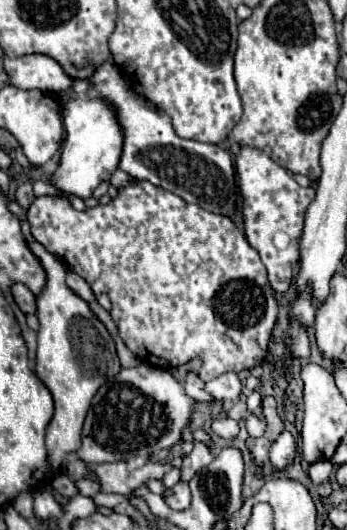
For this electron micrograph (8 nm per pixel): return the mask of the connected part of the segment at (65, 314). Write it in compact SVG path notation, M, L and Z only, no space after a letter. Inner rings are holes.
M23 222L21 228L31 252L41 262L47 276L43 292L39 292L39 296L35 298L37 318L39 318L35 372L43 380L43 384L49 388L55 400L55 414L47 426L45 446L49 452L51 466L59 468L63 456L75 452L81 444L83 420L95 392L109 376L115 376L121 370L121 364L115 352L115 342L111 334L107 332L107 328L103 326L103 322L99 322L97 316L91 312L89 304L65 284L63 260L47 252L45 246L31 236L27 222Z

